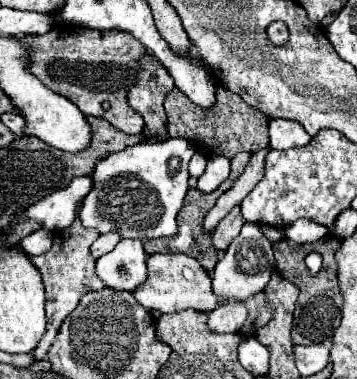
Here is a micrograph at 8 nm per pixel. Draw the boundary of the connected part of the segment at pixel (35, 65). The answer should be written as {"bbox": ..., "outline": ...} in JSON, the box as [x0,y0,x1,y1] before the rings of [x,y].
{"bbox":[20,24,148,134],"outline":[[[70,24],[52,26],[46,34],[20,36],[28,52],[28,72],[34,74],[46,88],[72,100],[86,116],[98,116],[126,134],[140,134],[144,120],[132,112],[126,102],[126,84],[132,84],[136,60],[148,50],[134,36],[122,30],[86,30]]]}

